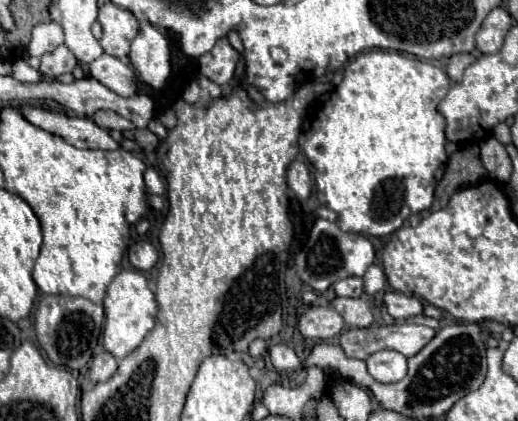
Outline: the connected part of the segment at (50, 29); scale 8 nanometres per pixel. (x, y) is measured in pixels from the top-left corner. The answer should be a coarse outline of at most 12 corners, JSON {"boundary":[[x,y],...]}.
{"boundary":[[57,21],[33,29],[27,57],[41,57],[61,45],[63,29]]}

